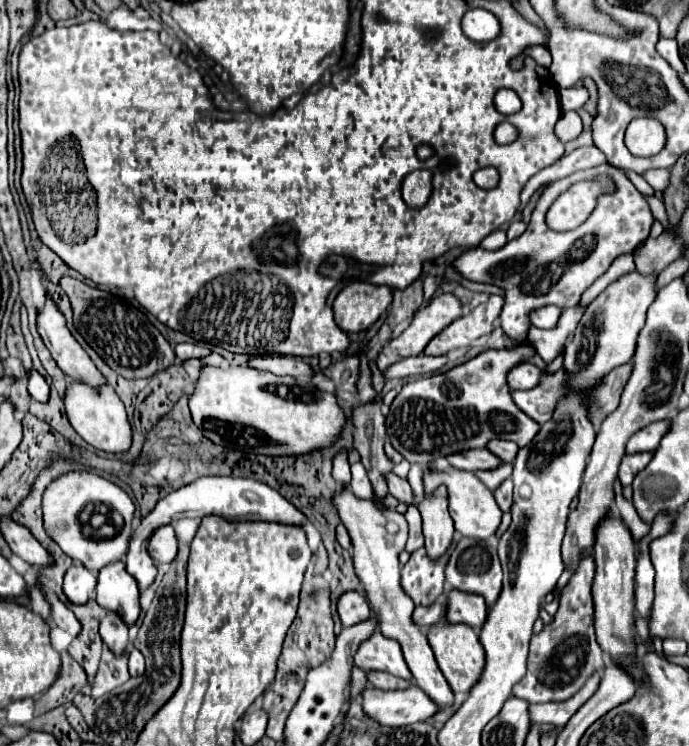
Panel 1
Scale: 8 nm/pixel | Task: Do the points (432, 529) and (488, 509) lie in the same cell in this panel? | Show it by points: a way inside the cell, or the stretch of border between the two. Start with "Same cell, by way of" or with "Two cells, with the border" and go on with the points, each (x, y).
Two cells, with the border (425, 494), (429, 494), (432, 490), (435, 490), (437, 487), (439, 487), (439, 485), (447, 486), (449, 513), (454, 521), (456, 535)

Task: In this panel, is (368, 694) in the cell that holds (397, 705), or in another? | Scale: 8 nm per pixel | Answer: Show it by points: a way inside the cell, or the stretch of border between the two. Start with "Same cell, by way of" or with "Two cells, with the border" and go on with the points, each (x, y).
Same cell, by way of (382, 704)

